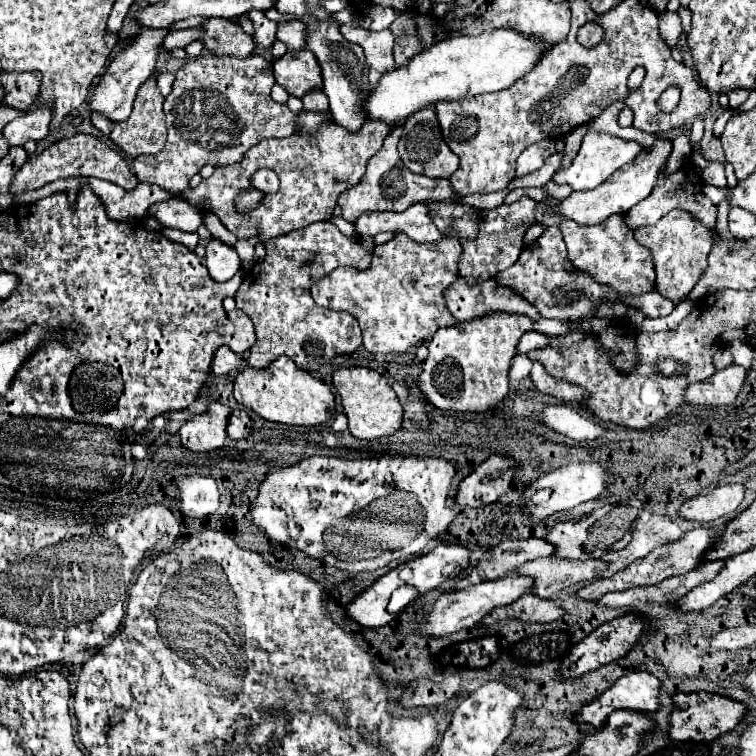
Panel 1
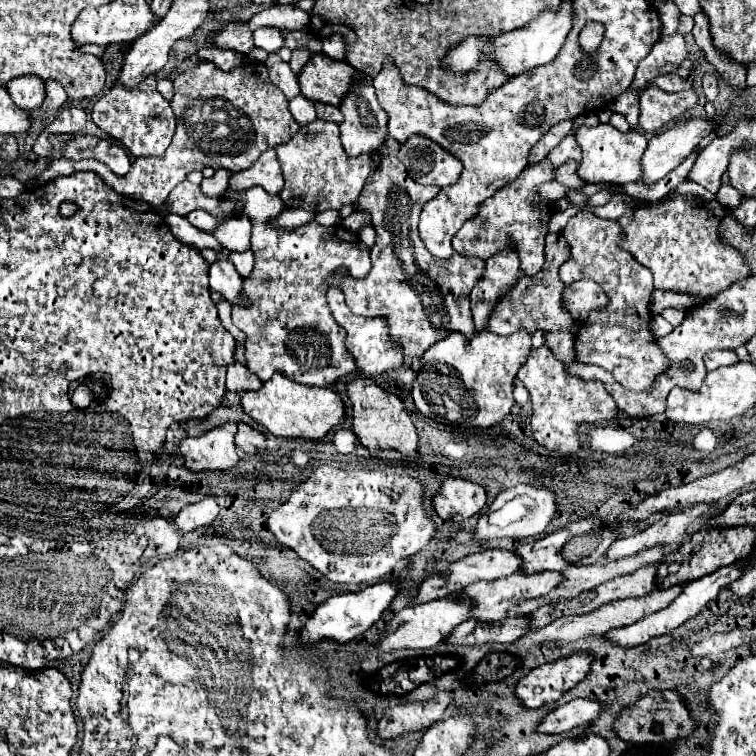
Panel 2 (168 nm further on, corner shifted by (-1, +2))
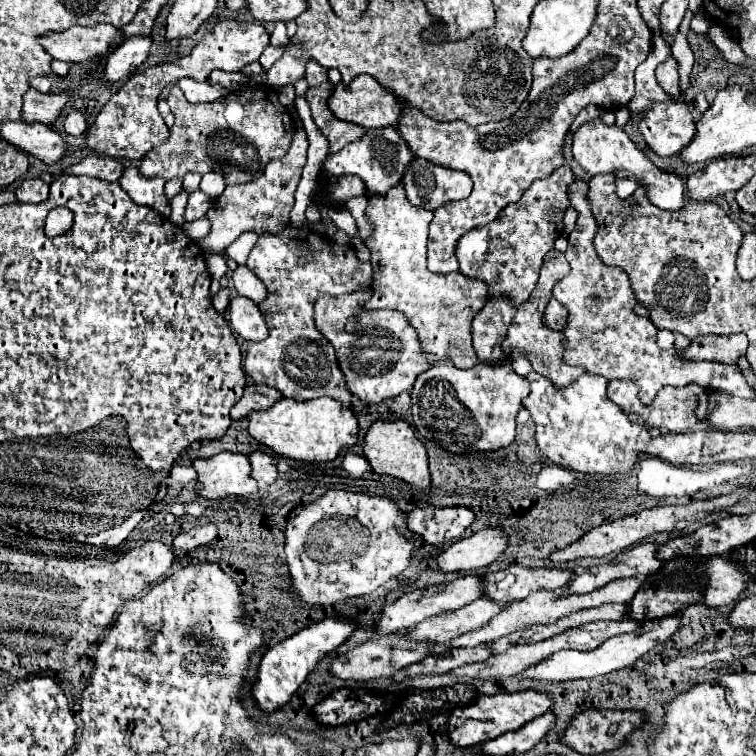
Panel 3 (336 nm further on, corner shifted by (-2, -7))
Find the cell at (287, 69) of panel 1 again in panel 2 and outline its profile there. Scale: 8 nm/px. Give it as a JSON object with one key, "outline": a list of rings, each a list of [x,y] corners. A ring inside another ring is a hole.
{"outline":[[[313,54],[299,76],[301,94],[311,102],[325,102],[339,106],[355,82],[357,70],[347,62],[333,60],[325,54]]]}

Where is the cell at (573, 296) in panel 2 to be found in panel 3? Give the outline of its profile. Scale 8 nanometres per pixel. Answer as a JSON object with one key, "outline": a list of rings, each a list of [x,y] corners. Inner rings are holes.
{"outline":[[[552,297],[550,303],[548,303],[548,307],[546,307],[546,323],[548,323],[548,327],[552,327],[552,329],[564,329],[566,321],[568,321],[566,307]]]}

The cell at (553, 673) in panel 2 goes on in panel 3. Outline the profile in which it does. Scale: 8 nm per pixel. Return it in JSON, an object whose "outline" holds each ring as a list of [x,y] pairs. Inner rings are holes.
{"outline":[[[526,689],[526,691],[518,691],[518,693],[500,693],[500,695],[480,695],[476,699],[476,703],[462,707],[462,709],[454,709],[452,717],[448,719],[448,733],[452,735],[452,741],[456,745],[476,745],[488,739],[496,739],[498,735],[504,735],[508,731],[516,731],[520,727],[524,727],[524,723],[544,715],[546,711],[550,711],[550,707],[554,705],[552,697],[548,693],[540,693],[534,689]]]}

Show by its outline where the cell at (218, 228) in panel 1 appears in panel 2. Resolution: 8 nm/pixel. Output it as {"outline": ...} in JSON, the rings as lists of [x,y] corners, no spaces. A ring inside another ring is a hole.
{"outline":[[[247,250],[247,252],[233,252],[233,254],[229,256],[229,260],[233,262],[235,270],[237,270],[243,278],[247,278],[247,276],[251,274],[251,270],[253,270],[253,252],[251,252],[251,250]]]}

